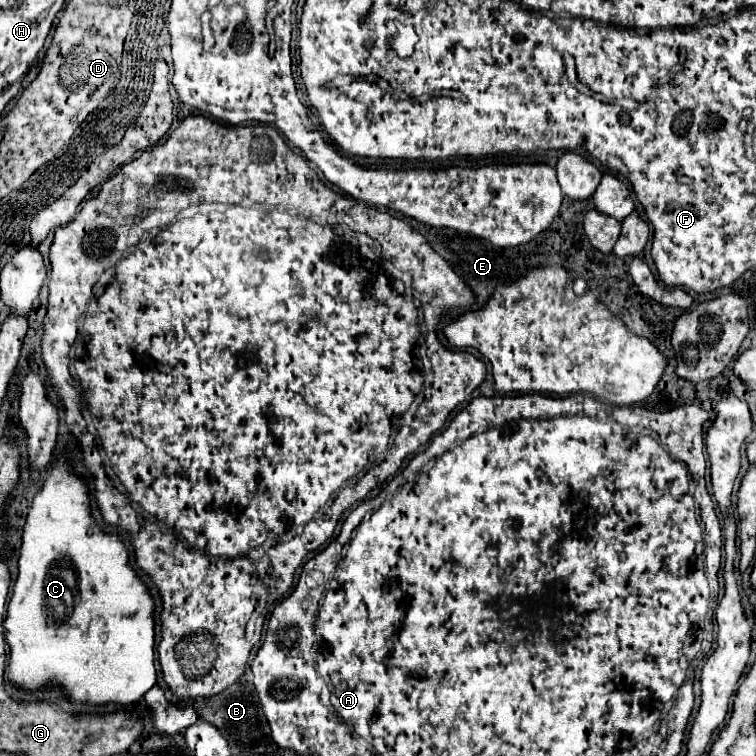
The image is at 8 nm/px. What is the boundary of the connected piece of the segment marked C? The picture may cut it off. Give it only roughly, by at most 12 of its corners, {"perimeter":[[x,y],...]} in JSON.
{"perimeter":[[60,456],[24,524],[10,686],[136,704],[152,596]]}

